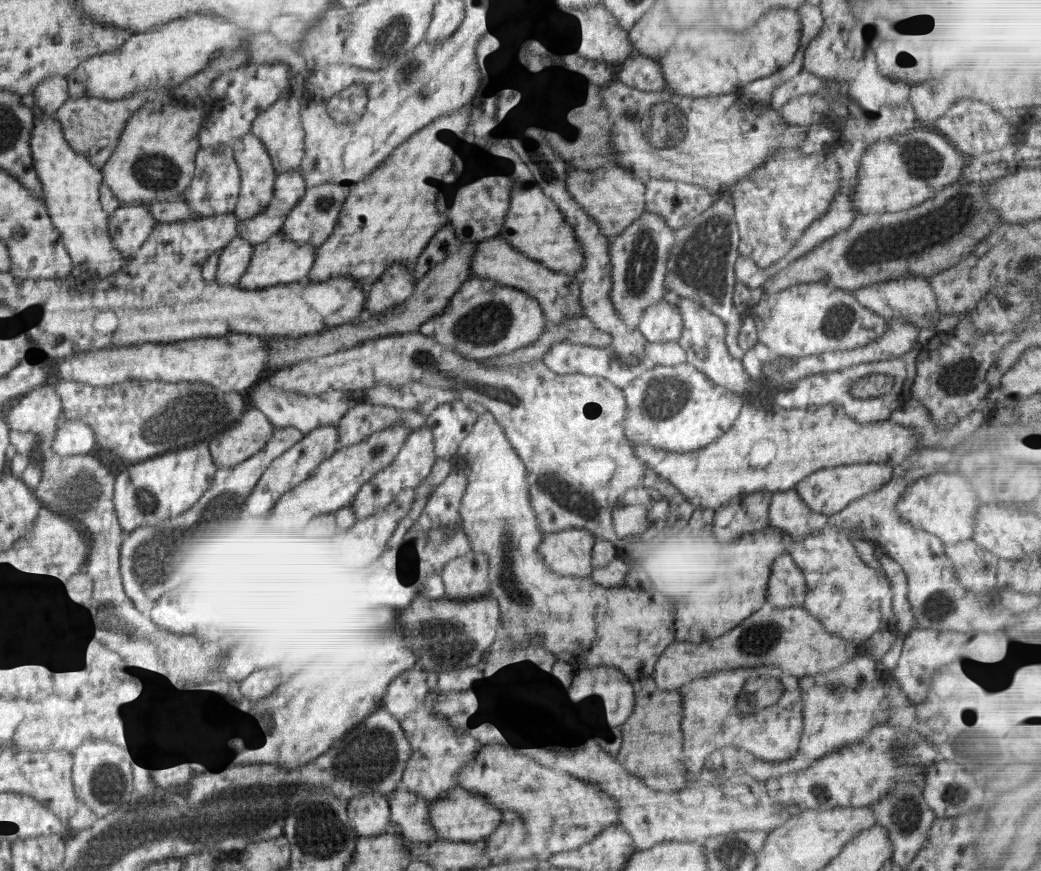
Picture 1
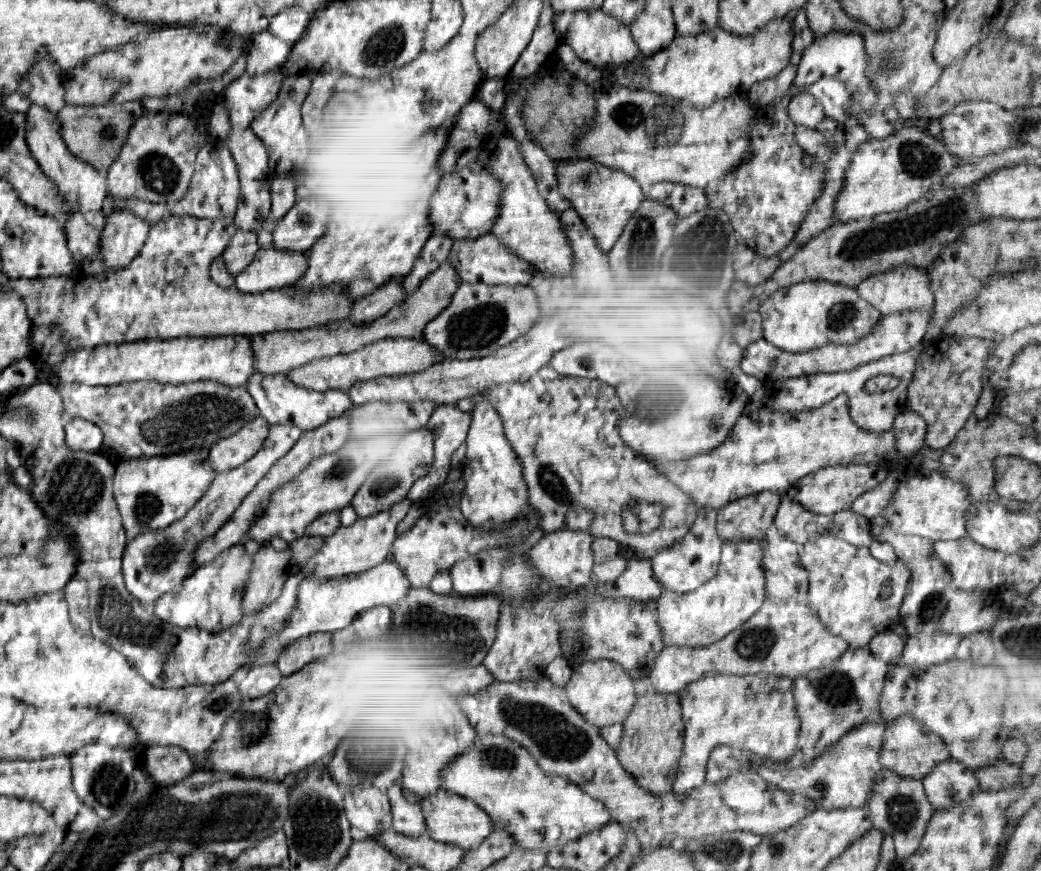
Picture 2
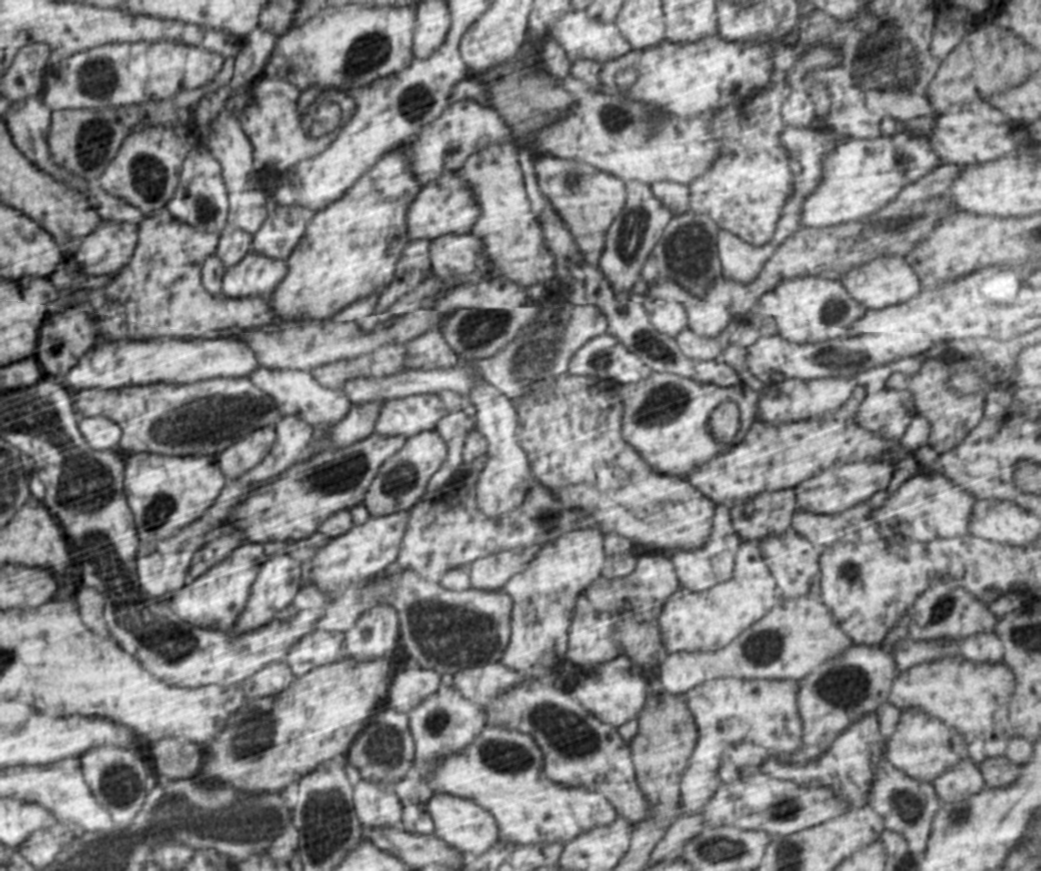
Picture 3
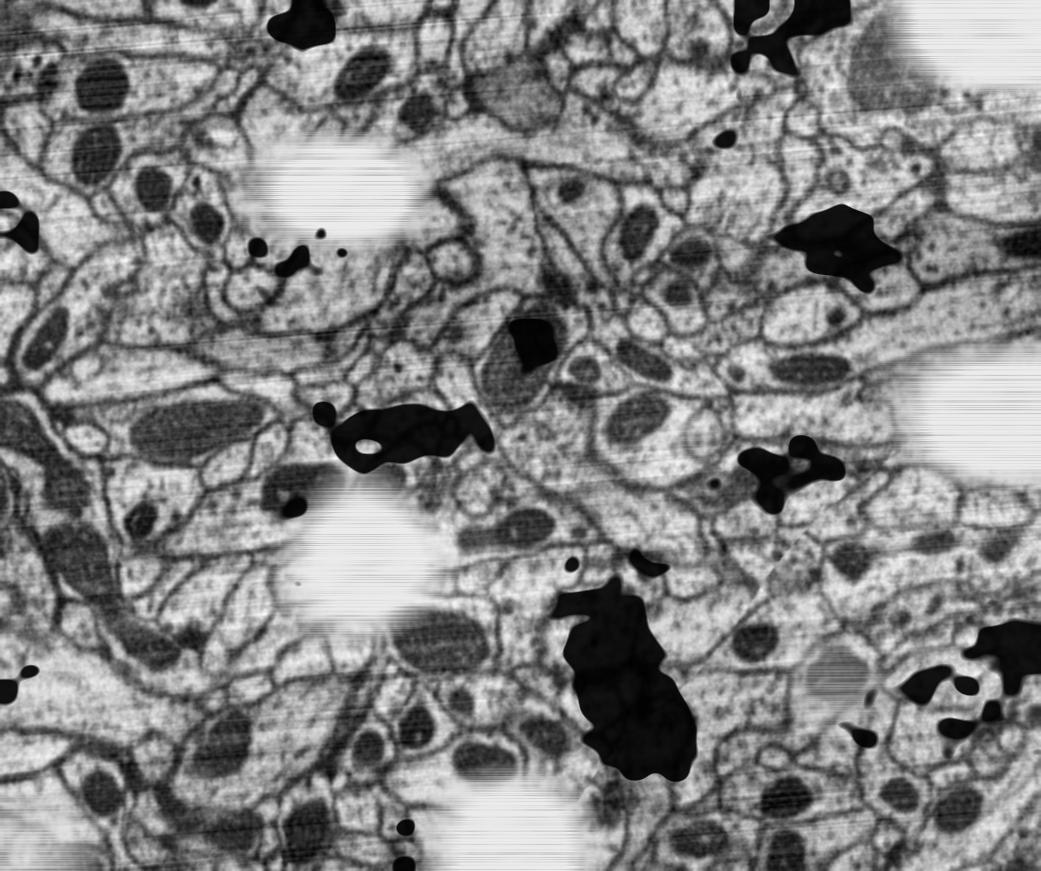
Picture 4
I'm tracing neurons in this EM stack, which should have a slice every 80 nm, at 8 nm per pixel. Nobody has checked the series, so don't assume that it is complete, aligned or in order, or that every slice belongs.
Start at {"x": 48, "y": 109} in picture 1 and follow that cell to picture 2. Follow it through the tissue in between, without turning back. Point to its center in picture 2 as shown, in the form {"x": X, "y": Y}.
{"x": 42, "y": 85}

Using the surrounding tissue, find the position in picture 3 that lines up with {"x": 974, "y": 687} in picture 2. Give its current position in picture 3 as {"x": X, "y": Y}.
{"x": 985, "y": 687}

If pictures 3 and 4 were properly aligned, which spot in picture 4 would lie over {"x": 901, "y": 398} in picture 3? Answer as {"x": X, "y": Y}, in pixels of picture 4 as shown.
{"x": 882, "y": 406}

